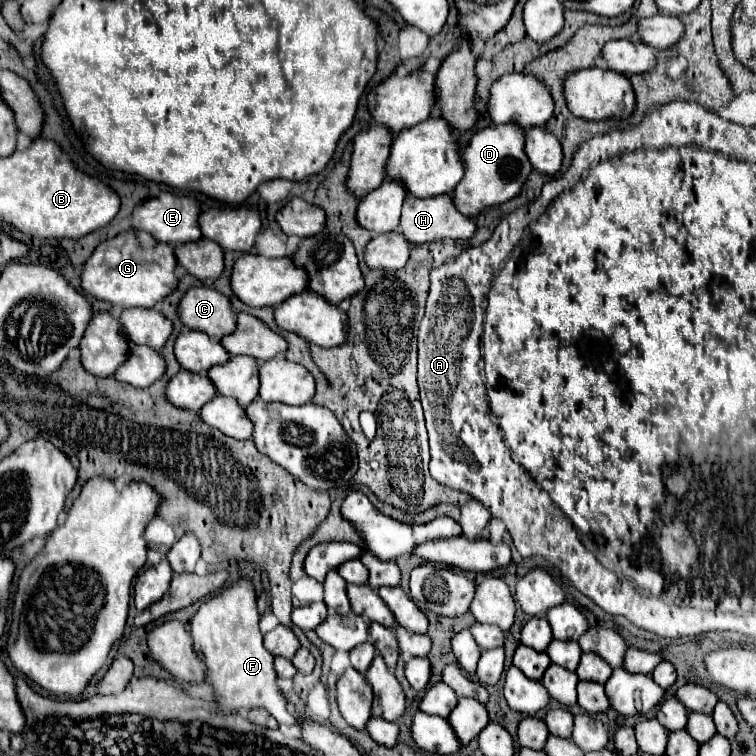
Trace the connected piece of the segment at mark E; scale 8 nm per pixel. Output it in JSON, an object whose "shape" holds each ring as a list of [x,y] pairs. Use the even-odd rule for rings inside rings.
{"shape":[[[164,190],[158,196],[144,200],[136,208],[134,218],[132,218],[132,226],[138,230],[146,230],[146,232],[154,234],[156,240],[160,240],[160,242],[184,244],[184,242],[194,242],[194,240],[202,238],[198,218],[200,218],[200,202],[194,194],[178,194],[178,192]]]}

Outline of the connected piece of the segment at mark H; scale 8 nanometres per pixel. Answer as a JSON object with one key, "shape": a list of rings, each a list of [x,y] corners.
{"shape":[[[452,194],[448,196],[432,196],[428,200],[416,200],[414,196],[406,196],[404,208],[402,208],[402,220],[400,220],[400,232],[404,238],[412,244],[422,242],[434,242],[434,240],[468,240],[478,230],[476,220],[464,216],[462,212],[456,212],[456,204],[452,204]]]}

